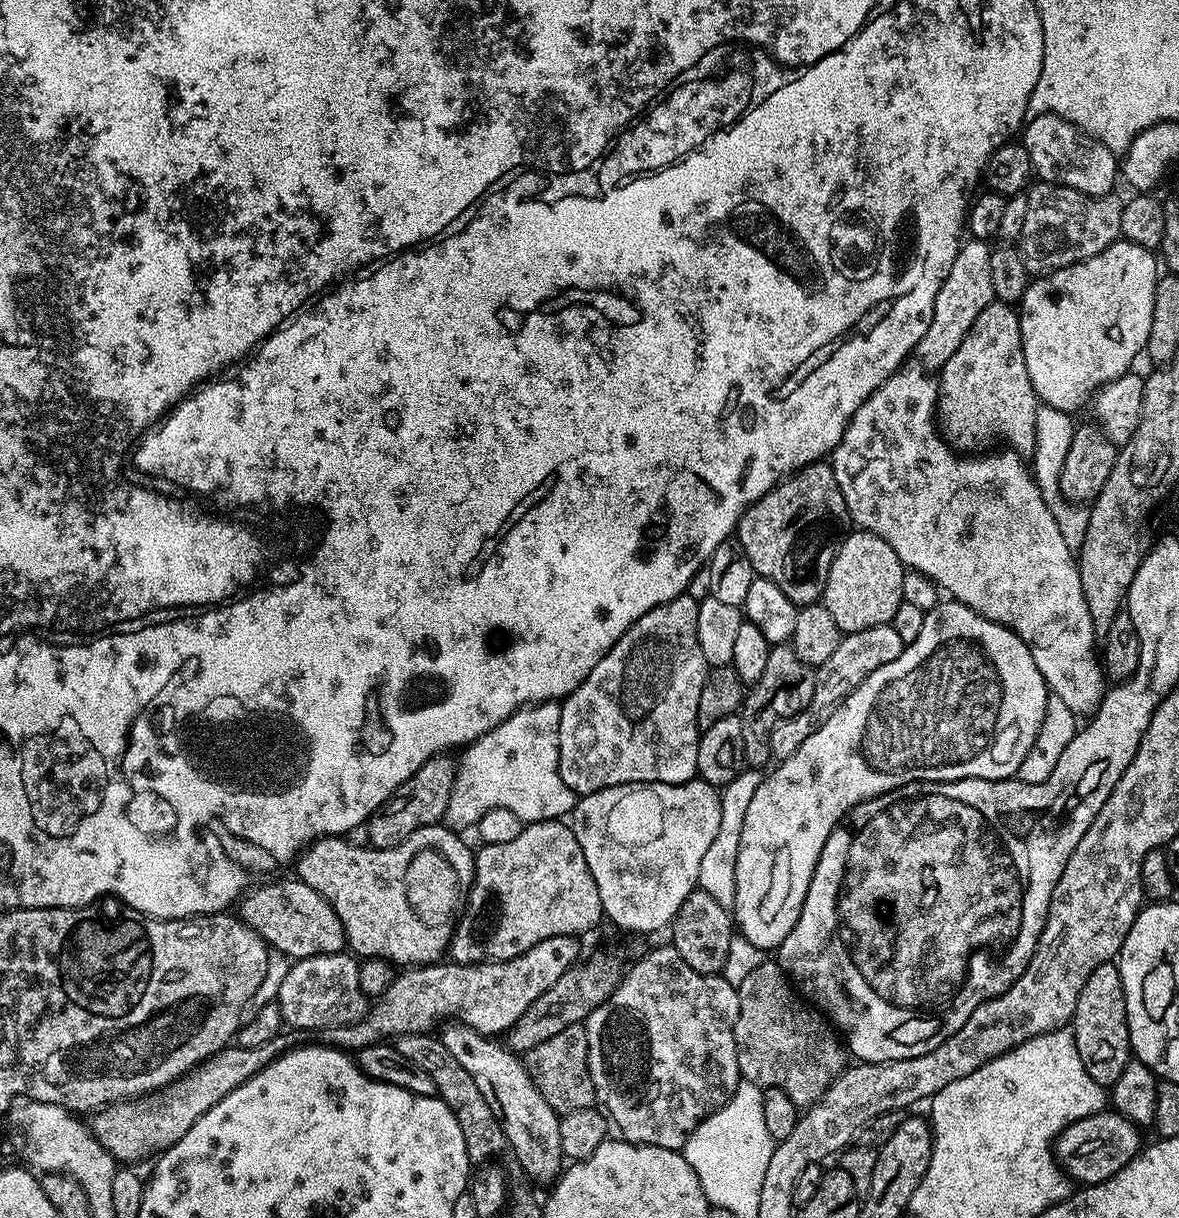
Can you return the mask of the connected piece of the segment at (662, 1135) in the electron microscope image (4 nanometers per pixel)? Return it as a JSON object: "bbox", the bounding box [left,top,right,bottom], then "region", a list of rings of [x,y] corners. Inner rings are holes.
{"bbox":[586,946,742,1149],"region":[[[672,946],[656,948],[648,952],[636,965],[629,967],[620,985],[588,1015],[586,1027],[588,1030],[588,1069],[590,1078],[594,1082],[596,1091],[596,1104],[602,1109],[605,1118],[610,1125],[610,1132],[617,1140],[625,1140],[631,1144],[649,1144],[650,1146],[662,1146],[663,1148],[683,1149],[688,1136],[708,1117],[711,1112],[717,1112],[734,1094],[734,1090],[742,1082],[740,1067],[738,1066],[738,1054],[736,1053],[736,1039],[734,1038],[734,1026],[738,1022],[738,998],[739,991],[723,975],[707,976],[692,970],[679,957],[678,950]]]}

